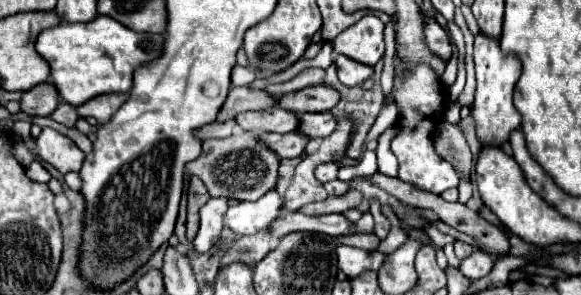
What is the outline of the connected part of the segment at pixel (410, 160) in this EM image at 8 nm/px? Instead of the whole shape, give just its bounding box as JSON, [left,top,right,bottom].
[392,56,458,194]

